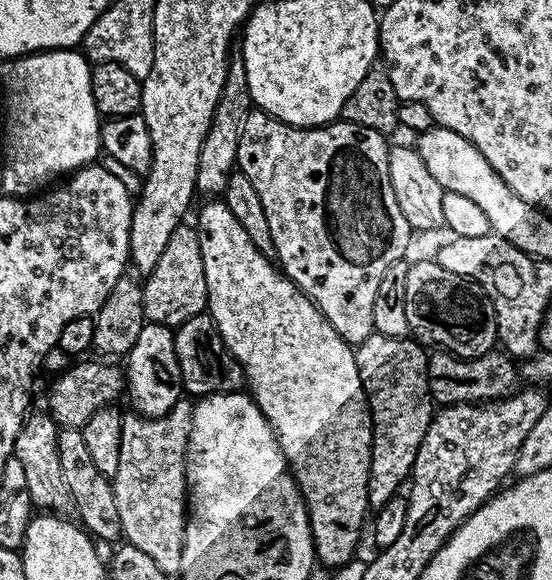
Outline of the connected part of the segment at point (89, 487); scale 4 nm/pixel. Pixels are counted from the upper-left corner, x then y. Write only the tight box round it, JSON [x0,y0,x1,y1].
[58,428,122,541]

